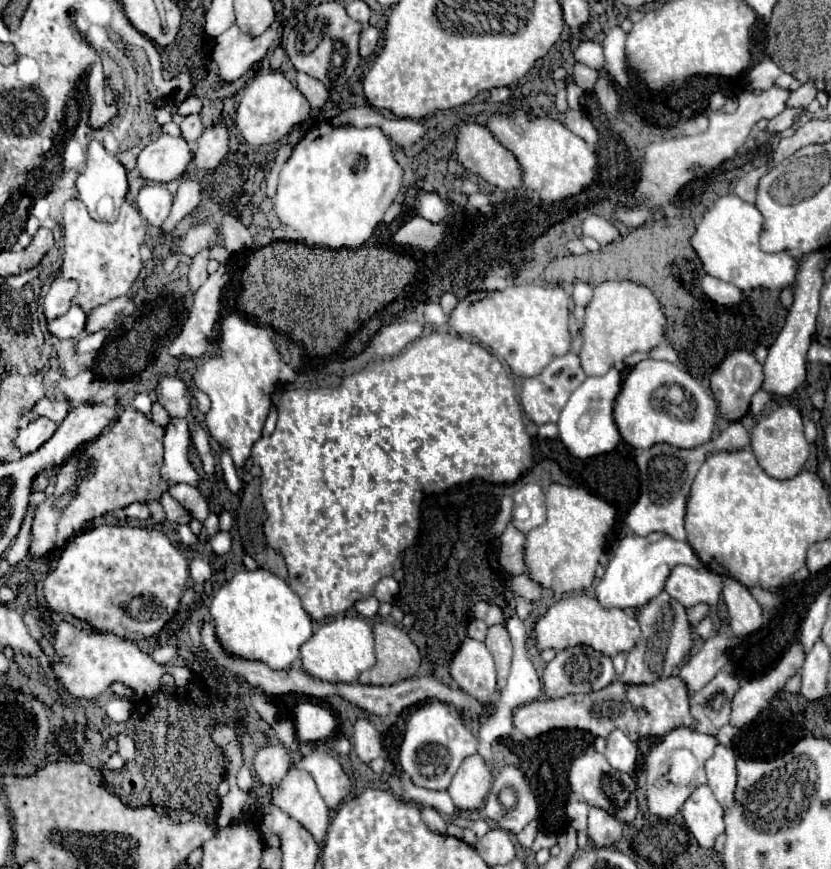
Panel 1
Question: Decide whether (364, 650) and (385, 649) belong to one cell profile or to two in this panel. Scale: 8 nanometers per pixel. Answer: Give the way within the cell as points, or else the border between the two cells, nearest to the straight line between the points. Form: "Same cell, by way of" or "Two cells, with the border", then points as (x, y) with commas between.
Two cells, with the border (359, 683), (360, 674), (372, 668), (376, 661), (375, 640), (372, 630), (372, 624)

